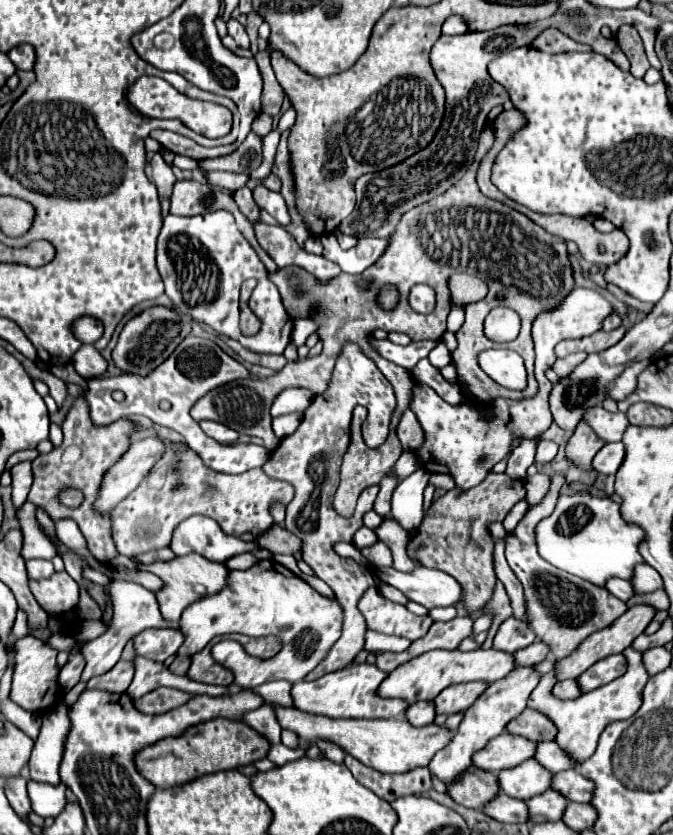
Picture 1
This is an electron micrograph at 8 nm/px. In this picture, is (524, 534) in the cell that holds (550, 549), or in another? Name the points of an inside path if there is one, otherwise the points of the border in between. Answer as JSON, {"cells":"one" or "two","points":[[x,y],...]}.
{"cells":"two","points":[[561,495],[558,496],[552,514],[540,520],[534,530],[538,552],[542,558],[545,558],[556,568],[574,574],[574,576],[593,584]]}

